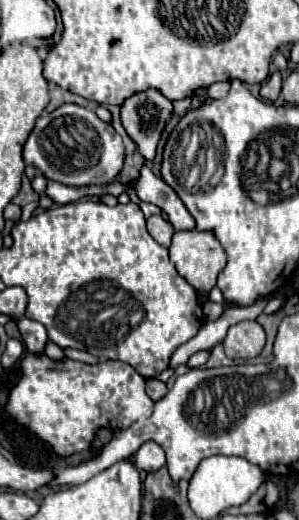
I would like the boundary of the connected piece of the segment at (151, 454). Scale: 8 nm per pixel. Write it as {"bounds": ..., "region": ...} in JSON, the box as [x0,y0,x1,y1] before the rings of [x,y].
{"bounds":[135,442,165,472],"region":[[[145,442],[135,454],[135,466],[145,472],[157,472],[165,466],[165,452],[157,442]]]}

